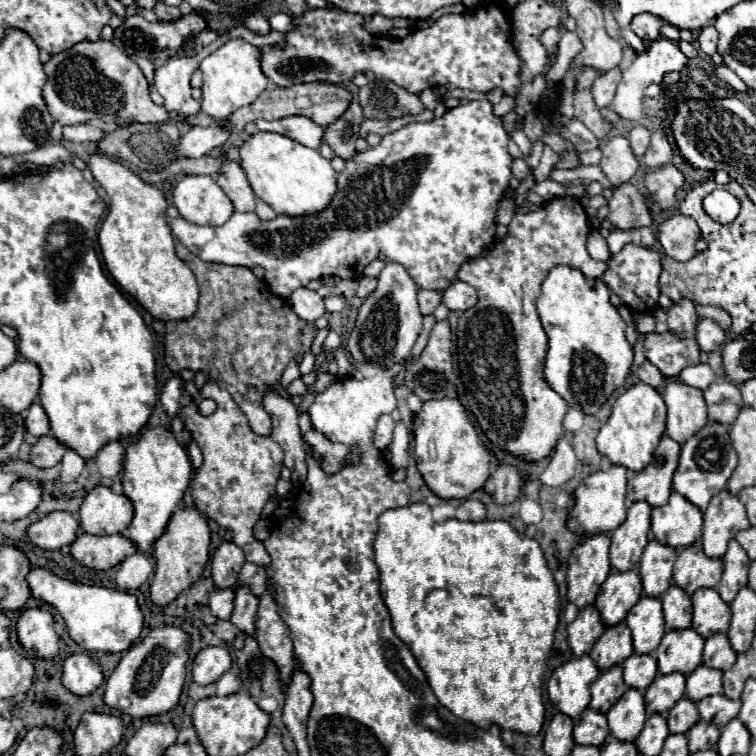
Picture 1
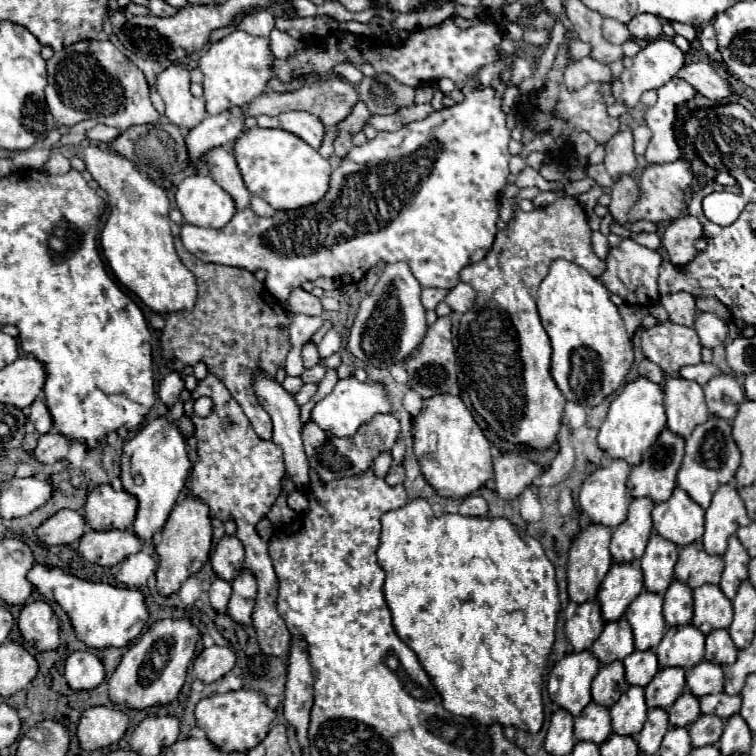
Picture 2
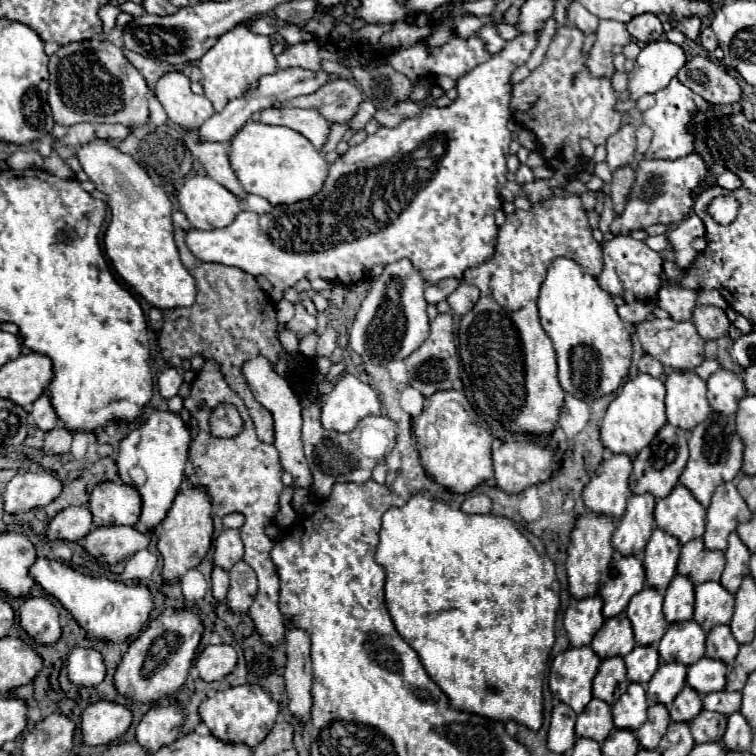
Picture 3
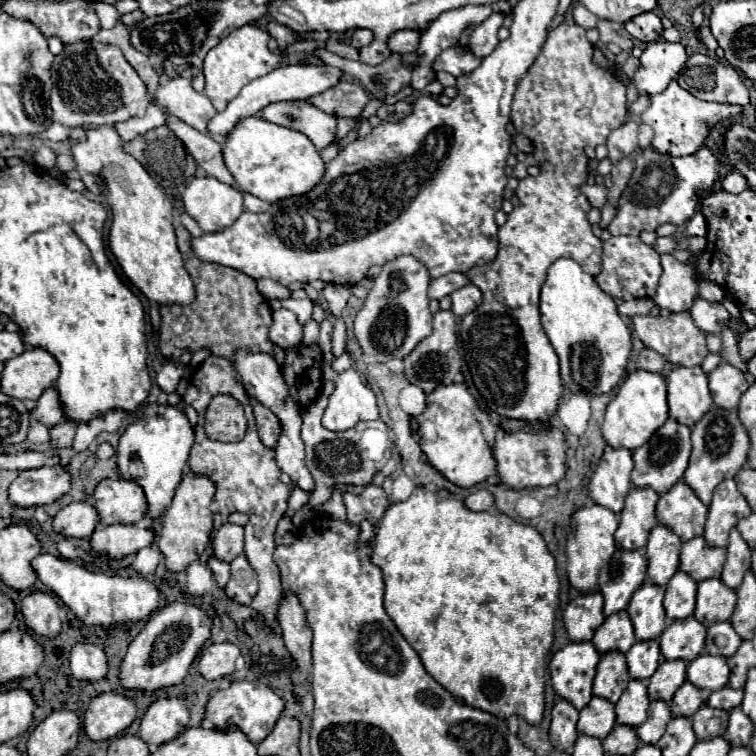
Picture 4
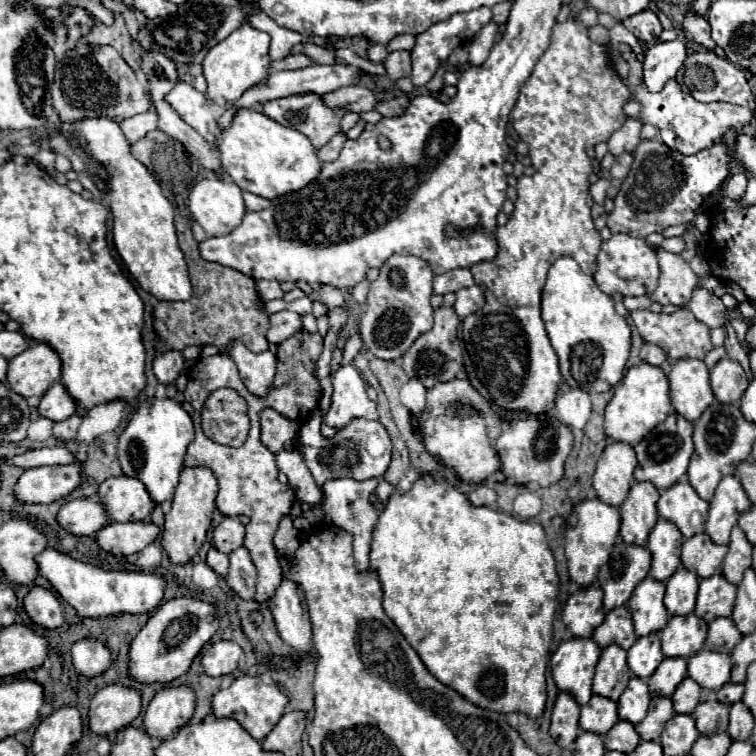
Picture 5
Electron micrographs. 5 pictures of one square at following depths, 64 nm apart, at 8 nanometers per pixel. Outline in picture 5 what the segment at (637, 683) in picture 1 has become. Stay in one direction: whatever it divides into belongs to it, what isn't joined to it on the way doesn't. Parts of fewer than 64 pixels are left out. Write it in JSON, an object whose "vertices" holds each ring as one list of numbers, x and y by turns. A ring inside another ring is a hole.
{"vertices":[[656,632,638,638,634,646,628,650,628,666,632,674,640,678,650,678,662,660,664,660,664,654]]}

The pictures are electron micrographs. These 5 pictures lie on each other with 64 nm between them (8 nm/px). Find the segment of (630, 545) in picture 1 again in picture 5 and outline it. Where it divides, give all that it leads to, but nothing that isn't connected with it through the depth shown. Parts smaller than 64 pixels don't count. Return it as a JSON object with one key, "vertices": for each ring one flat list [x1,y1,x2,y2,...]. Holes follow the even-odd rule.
{"vertices":[[650,482,632,484,628,498,620,506,620,536,626,544,644,546,650,530,658,522,656,516,656,500,660,498,658,490]]}

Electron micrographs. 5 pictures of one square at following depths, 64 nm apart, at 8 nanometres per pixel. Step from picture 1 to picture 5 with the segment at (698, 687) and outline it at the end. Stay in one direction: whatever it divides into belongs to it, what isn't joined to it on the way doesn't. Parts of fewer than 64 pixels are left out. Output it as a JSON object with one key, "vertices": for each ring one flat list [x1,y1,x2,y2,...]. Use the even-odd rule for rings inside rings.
{"vertices":[[700,650,688,658,688,676,708,690,720,690,730,680,730,656,722,652]]}

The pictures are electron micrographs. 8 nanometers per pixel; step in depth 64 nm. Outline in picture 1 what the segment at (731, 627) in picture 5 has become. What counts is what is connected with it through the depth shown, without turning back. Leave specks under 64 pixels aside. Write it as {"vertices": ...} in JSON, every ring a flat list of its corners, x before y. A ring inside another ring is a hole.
{"vertices":[[716,634,716,636,710,636,706,640,704,656,702,656,702,664,704,666,724,672,724,670,732,668,734,662,736,662,736,652,728,644,728,636,726,634]]}

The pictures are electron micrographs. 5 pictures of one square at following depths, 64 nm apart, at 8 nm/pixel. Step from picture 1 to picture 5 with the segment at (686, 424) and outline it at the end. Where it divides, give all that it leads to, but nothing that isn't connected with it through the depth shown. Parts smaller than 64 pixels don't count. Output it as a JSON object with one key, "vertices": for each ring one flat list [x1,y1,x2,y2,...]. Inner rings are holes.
{"vertices":[[678,360,670,374,670,400,676,414,694,422,714,402,710,372,702,360]]}

